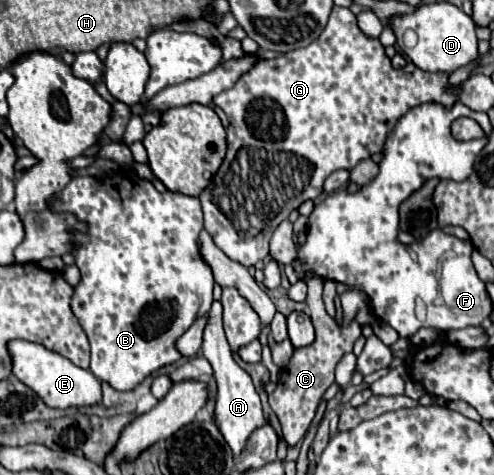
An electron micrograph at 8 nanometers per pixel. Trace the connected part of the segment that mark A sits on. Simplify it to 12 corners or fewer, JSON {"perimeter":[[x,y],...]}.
{"perimeter":[[221,303],[203,331],[215,423],[239,455],[263,427],[259,393],[227,345]]}

